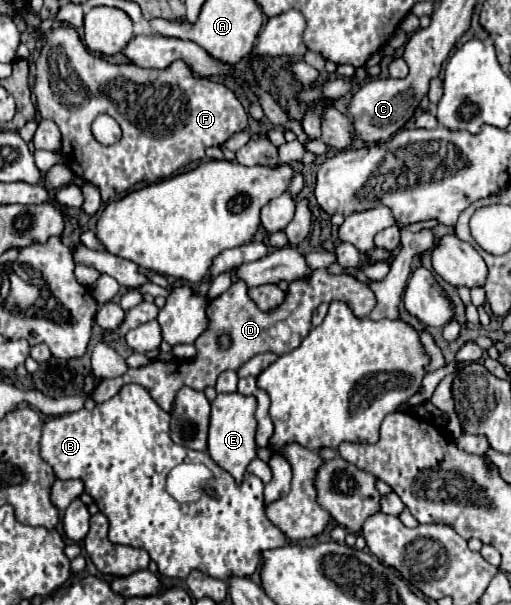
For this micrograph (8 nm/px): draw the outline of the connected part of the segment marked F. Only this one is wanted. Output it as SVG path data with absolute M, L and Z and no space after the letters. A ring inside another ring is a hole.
M58 26L48 32L40 56L36 60L36 82L34 82L36 110L42 118L50 118L58 124L62 132L62 146L72 146L64 154L66 164L74 174L92 182L100 188L102 200L114 200L118 194L132 190L136 184L152 184L162 178L170 178L180 168L190 166L206 158L208 146L224 144L232 134L248 128L248 112L242 108L238 98L226 86L220 86L208 78L196 78L184 62L176 62L166 70L140 68L136 64L110 64L98 54L90 52L80 40L72 26ZM98 114L110 114L122 128L120 142L112 146L102 146L94 140L90 126Z

